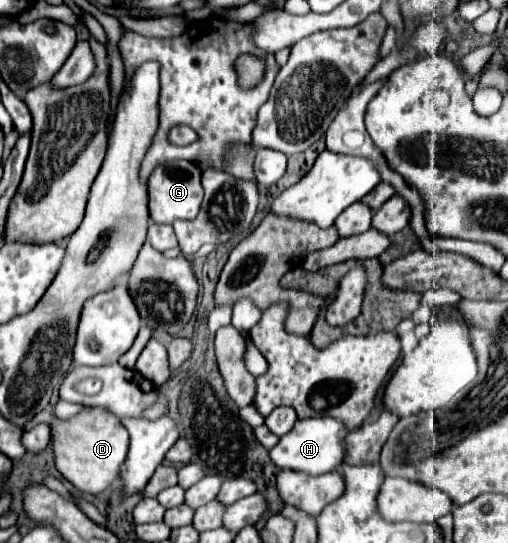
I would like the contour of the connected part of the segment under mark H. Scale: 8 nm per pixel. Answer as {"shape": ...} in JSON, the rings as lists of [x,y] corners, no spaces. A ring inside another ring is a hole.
{"shape":[[[315,417],[315,419],[297,419],[295,427],[279,439],[279,443],[269,451],[273,463],[279,469],[305,471],[309,475],[323,475],[337,469],[345,459],[345,433],[347,427],[333,417]]]}

